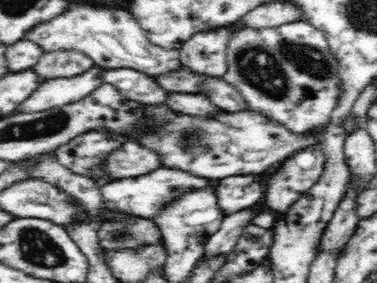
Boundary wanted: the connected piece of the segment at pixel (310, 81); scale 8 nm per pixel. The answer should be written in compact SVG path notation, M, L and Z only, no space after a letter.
M303 19L267 29L251 29L238 23L237 31L233 31L227 43L227 63L228 69L222 79L239 91L249 104L249 110L279 122L291 133L311 133L323 128L331 121L333 109L339 105L343 93L339 64L329 51L325 34Z

